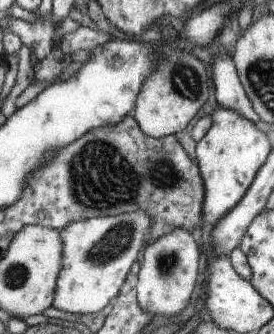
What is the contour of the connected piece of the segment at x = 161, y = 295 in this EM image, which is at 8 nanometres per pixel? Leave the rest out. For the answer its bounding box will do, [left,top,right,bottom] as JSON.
[135,227,200,318]

